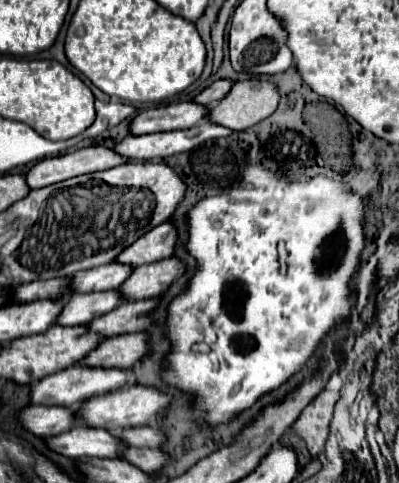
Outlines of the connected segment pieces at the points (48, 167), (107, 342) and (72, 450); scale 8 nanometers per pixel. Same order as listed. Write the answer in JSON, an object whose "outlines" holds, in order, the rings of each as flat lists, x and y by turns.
{"outlines":[[[90,146,90,148,76,150,72,154,40,160,38,164,34,164,28,170,26,182,28,182,28,188,36,190,36,188,44,188,48,184,64,182,74,176,108,170,108,168,118,166,122,162,124,162,124,158,118,156,116,152,112,152,110,148]],[[122,334,104,338,88,356,80,360,88,368,120,368,128,370,148,352,148,334]],[[74,426,72,430,44,438,46,446,66,458,82,458,82,456,96,456,96,458,118,458,126,446,118,442,110,432,96,430,88,426]]]}

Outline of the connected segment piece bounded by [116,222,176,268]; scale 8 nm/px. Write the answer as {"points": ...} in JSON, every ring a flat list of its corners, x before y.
{"points":[[164,222,156,228,152,228,148,234,140,236,132,246,128,246,124,252,120,252,120,258,116,262,126,266,140,266,150,264,156,260,164,260,172,256,176,244,176,230,172,224]]}

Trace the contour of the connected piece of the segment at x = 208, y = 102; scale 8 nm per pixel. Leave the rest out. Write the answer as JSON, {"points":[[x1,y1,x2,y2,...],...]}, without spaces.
{"points":[[218,80,212,86,208,86,206,90,202,90,194,100,196,100,196,104,202,104,202,106,208,106,210,108,216,102,220,102,228,94,230,88,232,88,232,82,230,80]]}

